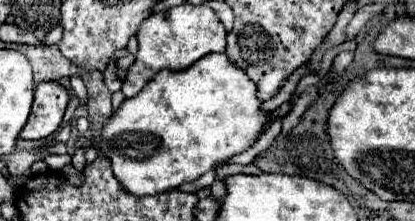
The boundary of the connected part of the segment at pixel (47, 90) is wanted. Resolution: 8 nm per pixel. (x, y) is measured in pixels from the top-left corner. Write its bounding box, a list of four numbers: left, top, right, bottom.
[21,82,69,140]

